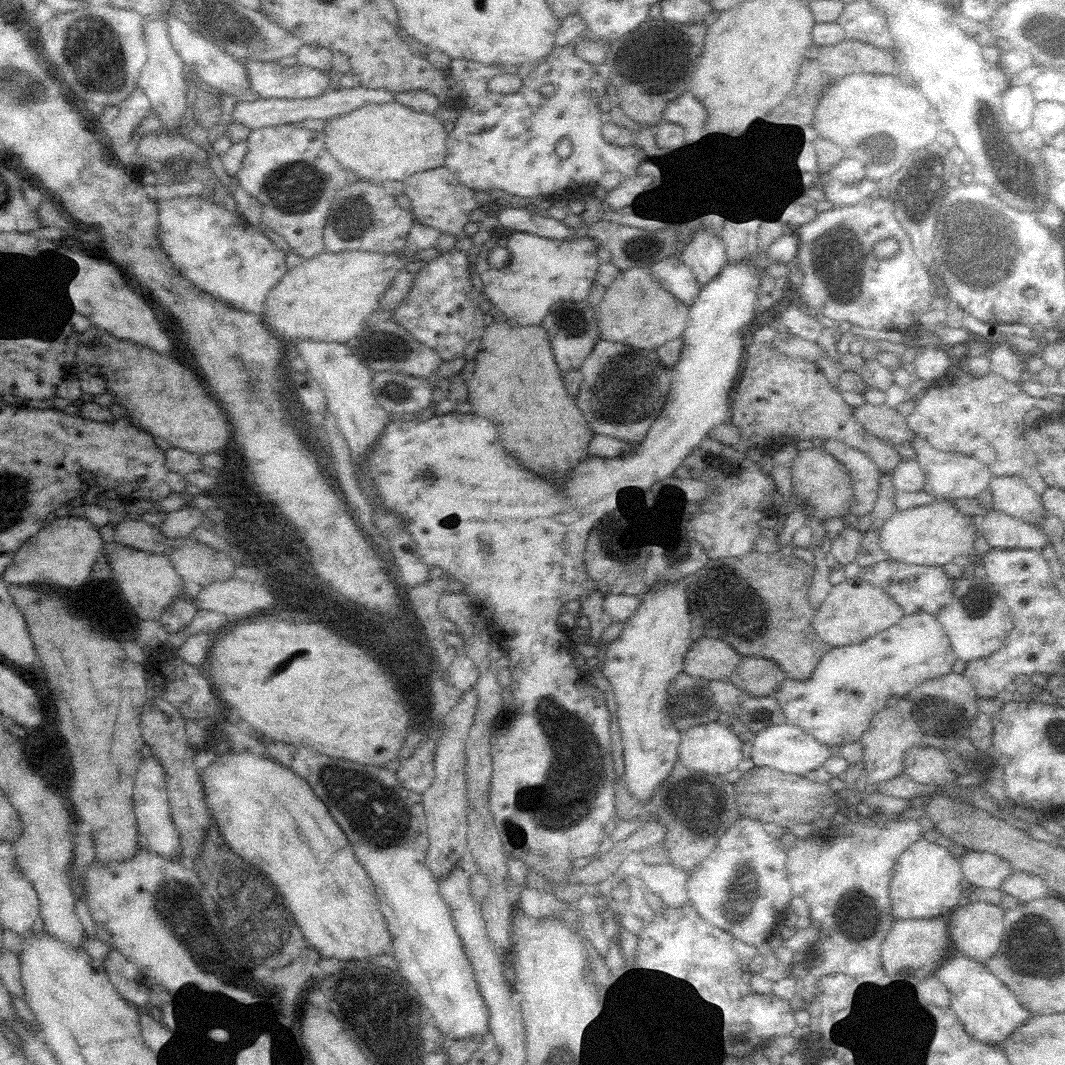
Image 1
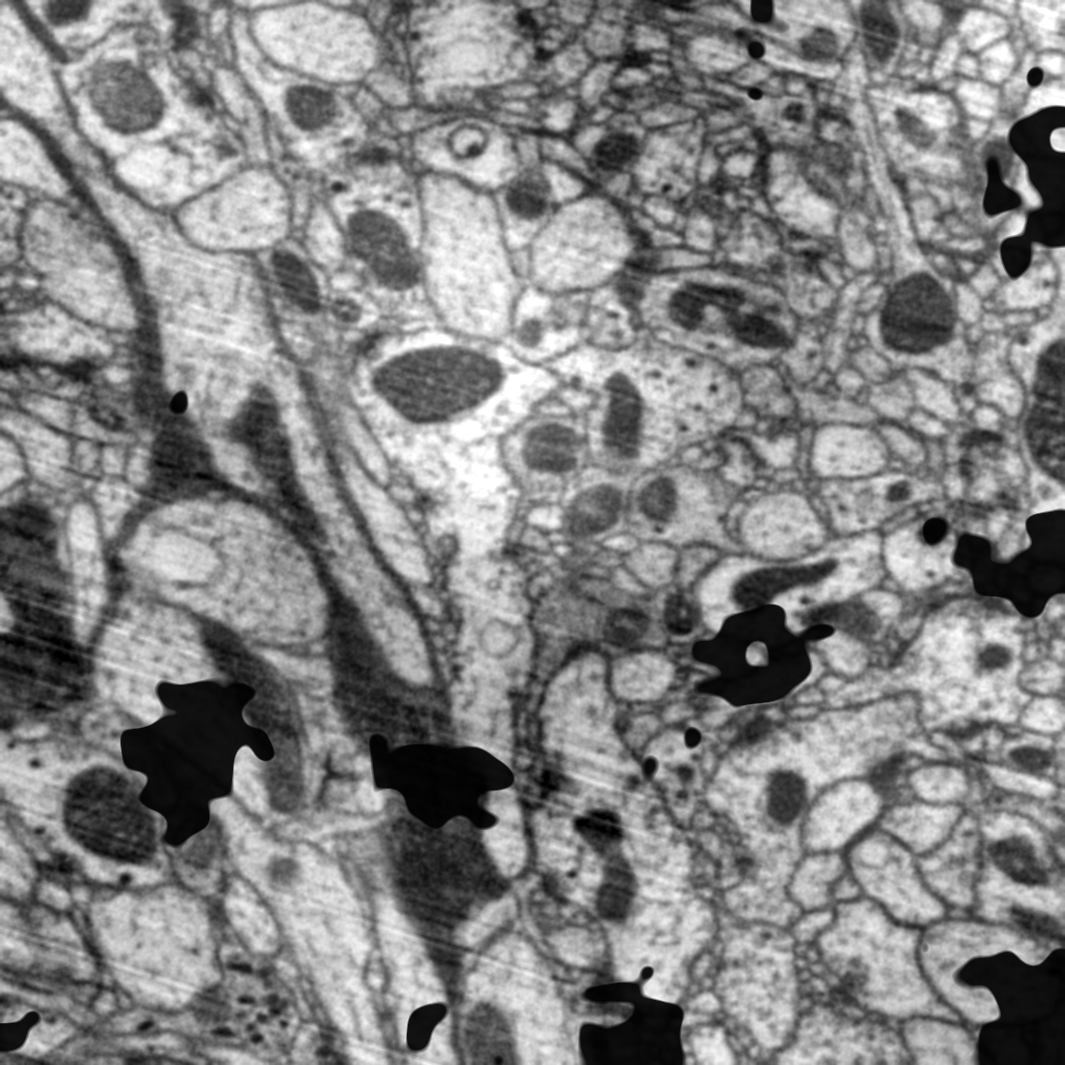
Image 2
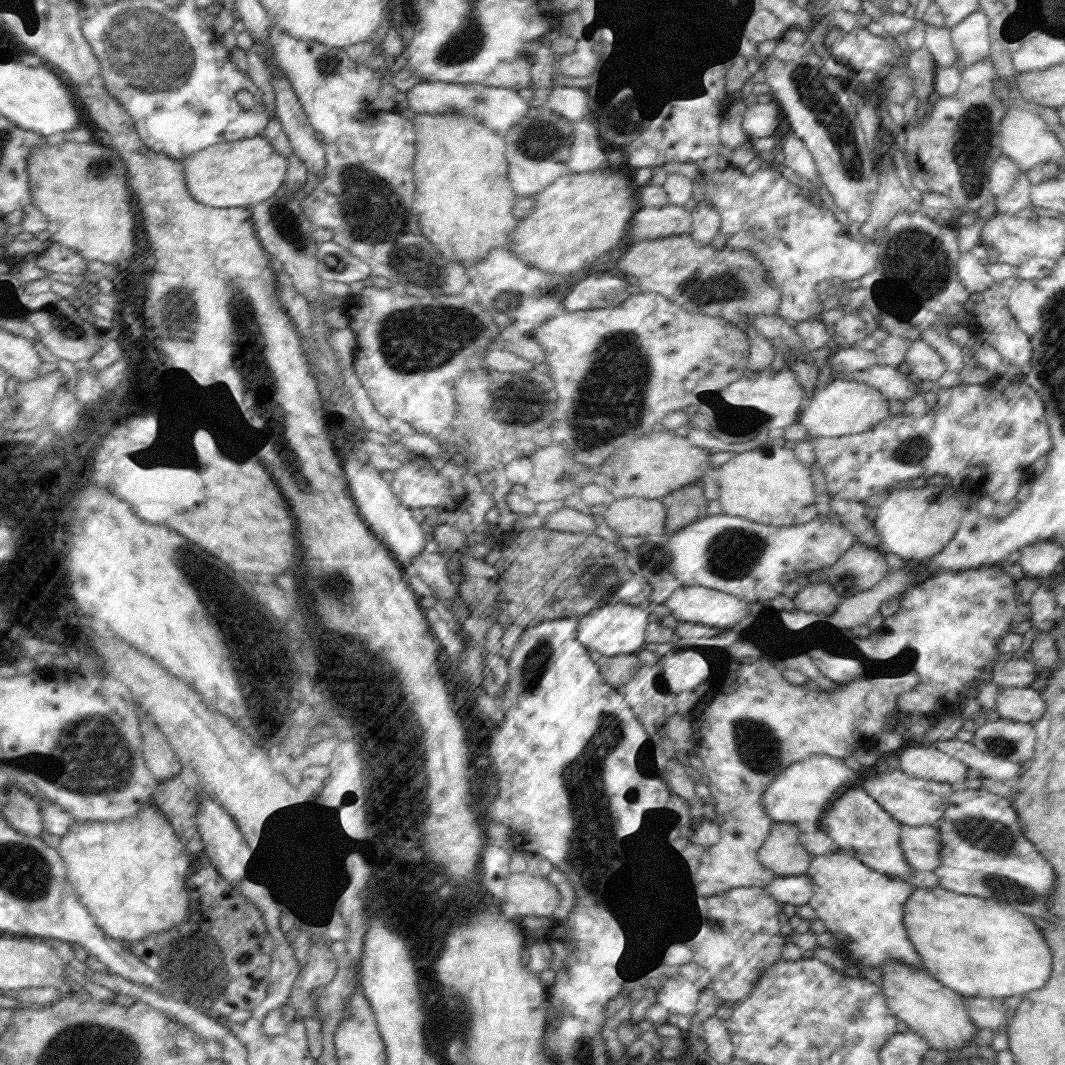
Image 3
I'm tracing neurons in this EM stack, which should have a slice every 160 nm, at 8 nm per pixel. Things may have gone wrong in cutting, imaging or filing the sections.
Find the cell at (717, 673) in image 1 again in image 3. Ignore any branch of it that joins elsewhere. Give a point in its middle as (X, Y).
(632, 517)

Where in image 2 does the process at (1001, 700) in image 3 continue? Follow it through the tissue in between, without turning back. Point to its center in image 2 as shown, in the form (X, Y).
(1048, 714)

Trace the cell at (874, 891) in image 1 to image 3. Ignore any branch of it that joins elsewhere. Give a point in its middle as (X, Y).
(750, 727)

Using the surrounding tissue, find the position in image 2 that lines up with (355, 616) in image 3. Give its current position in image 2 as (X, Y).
(369, 667)

